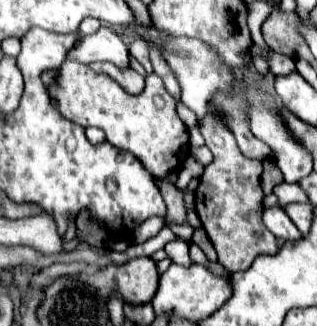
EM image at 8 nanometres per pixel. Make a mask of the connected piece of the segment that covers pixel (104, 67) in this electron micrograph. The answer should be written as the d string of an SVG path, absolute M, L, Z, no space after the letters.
M95 62L95 64L91 64L91 68L95 70L95 72L99 72L99 74L107 74L107 76L111 76L125 92L129 92L129 94L139 94L141 90L143 90L143 84L141 84L141 76L135 72L135 70L125 70L125 72L121 72L119 68L115 68L115 66L111 66L111 64L107 64L107 62Z

